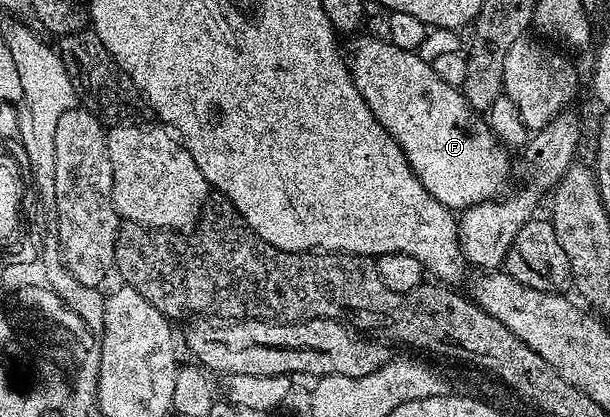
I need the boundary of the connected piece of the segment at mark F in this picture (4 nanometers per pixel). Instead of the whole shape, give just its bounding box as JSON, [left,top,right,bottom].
[347,37,509,212]

